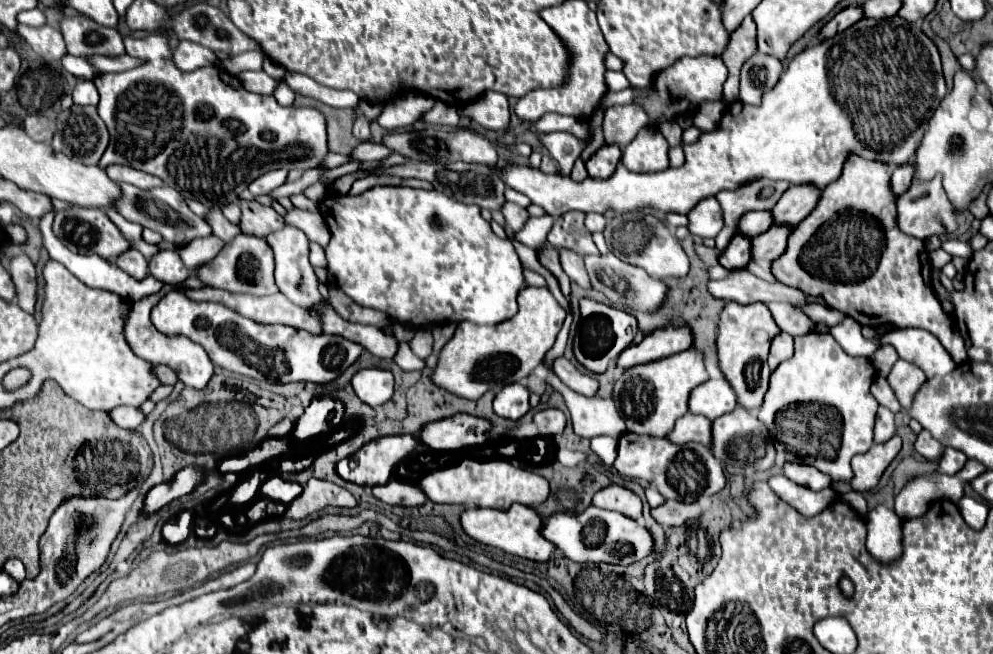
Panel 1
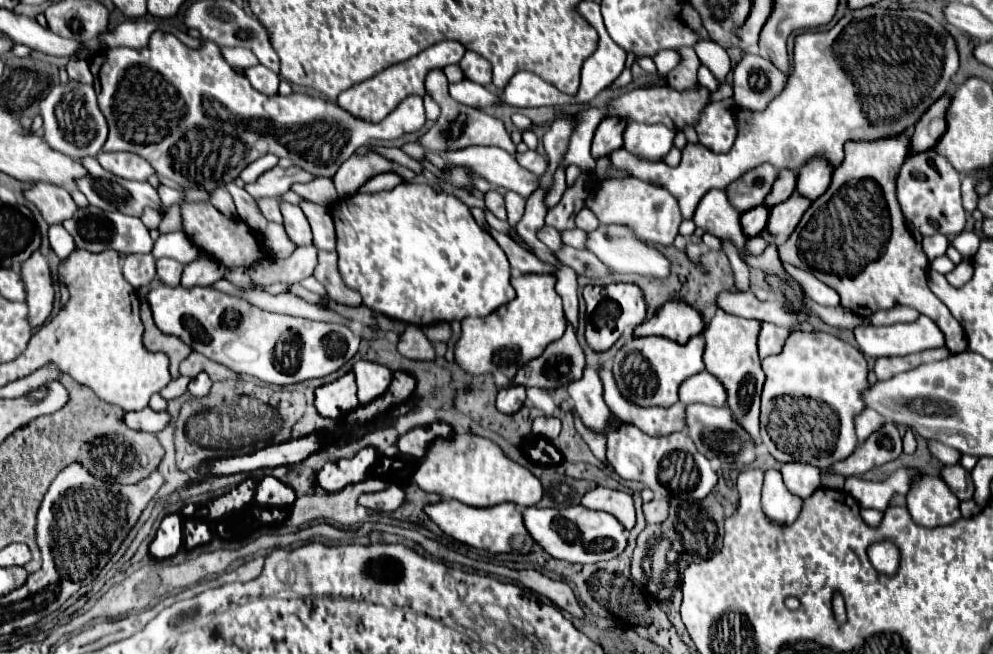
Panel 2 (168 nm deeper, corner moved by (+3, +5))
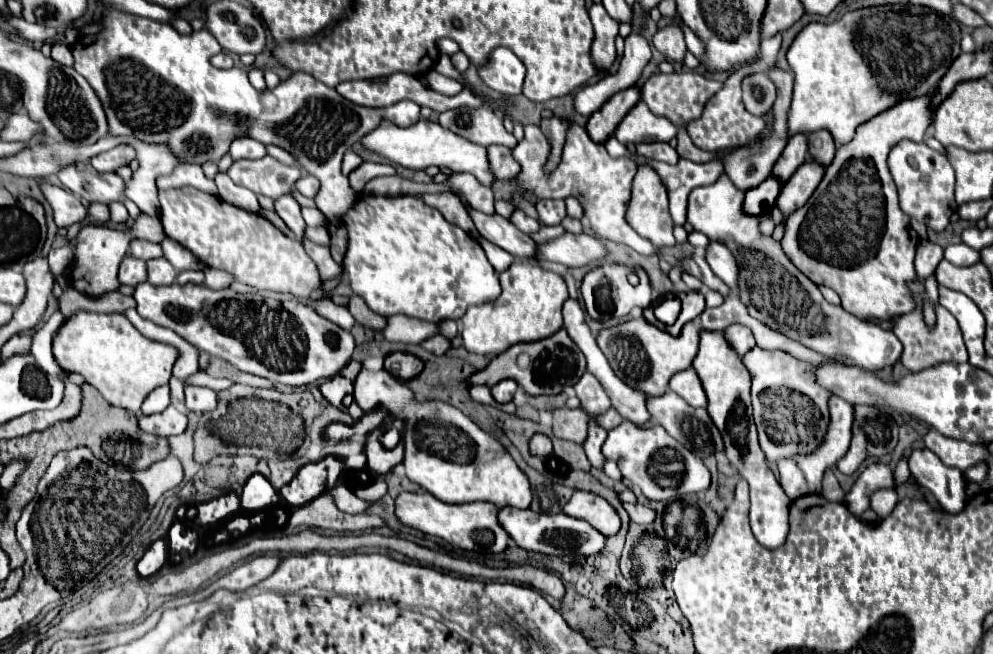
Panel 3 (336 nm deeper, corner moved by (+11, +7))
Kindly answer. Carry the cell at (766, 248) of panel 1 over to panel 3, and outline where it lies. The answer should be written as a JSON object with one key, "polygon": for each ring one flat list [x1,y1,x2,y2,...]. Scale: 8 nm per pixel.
{"polygon":[[807,158,797,168,797,172,785,182,785,188,781,188,781,196,777,198,777,206,781,208,781,212,789,216,793,210,801,208,819,186,823,174,825,174,825,166]]}

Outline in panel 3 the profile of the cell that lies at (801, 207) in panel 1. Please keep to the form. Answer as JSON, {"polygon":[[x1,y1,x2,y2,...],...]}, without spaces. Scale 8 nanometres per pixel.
{"polygon":[[817,130,809,134,809,154,813,160,821,160,821,164,829,166,835,156,835,140,827,130]]}

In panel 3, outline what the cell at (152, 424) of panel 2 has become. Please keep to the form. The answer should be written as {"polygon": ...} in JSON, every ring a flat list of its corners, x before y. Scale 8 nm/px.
{"polygon":[[169,406,161,414,141,416,139,424,149,434,155,434,155,436,173,436,173,434,181,434,181,432,187,430,187,414,183,414,183,412,175,410,173,406]]}

